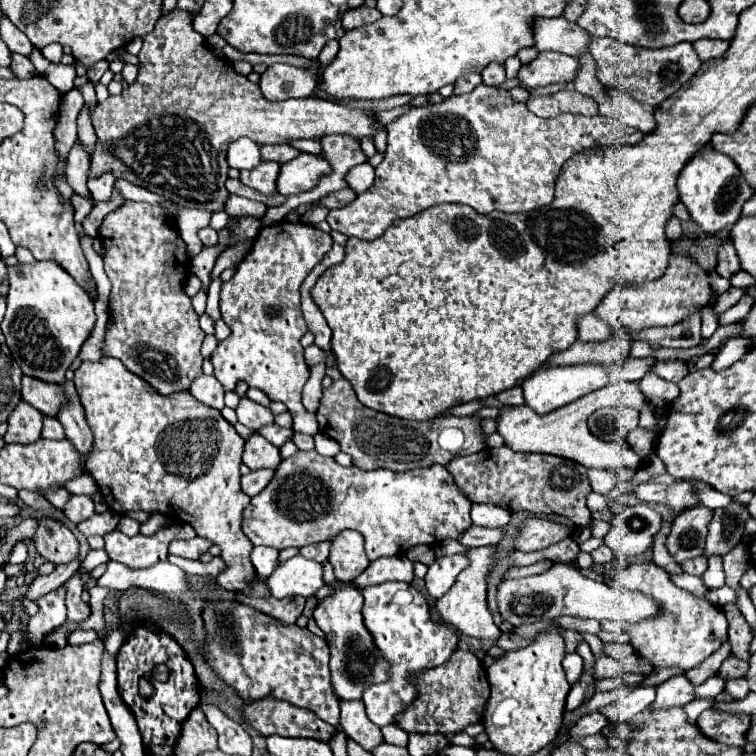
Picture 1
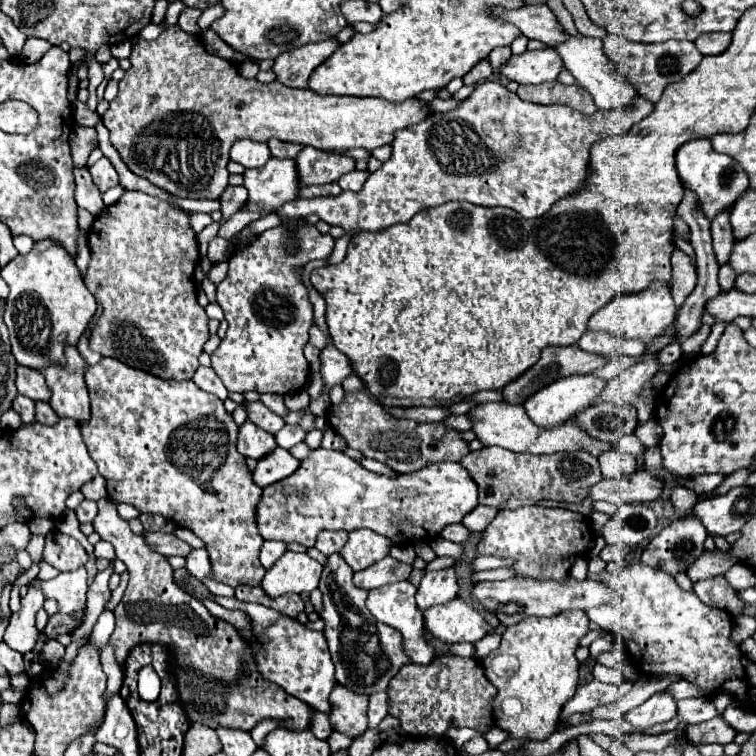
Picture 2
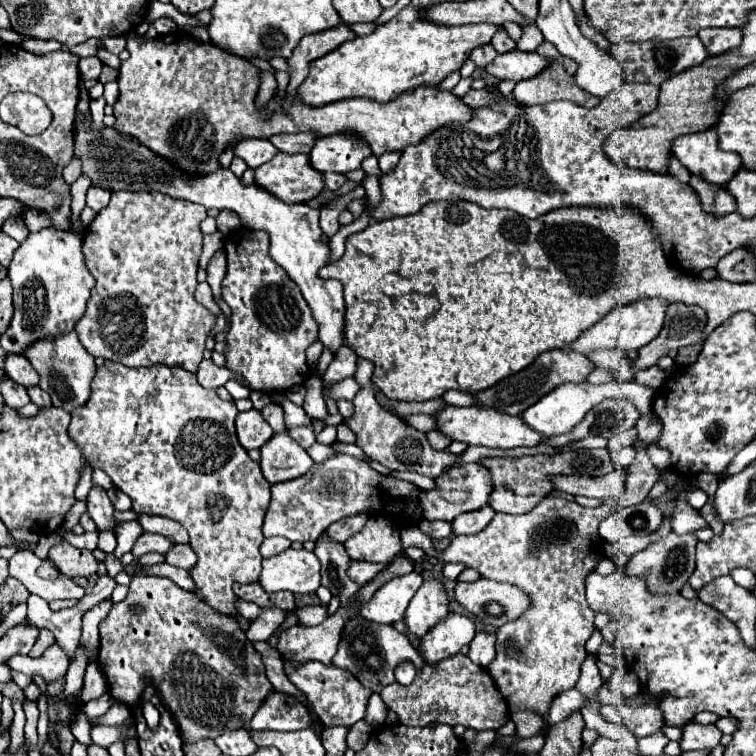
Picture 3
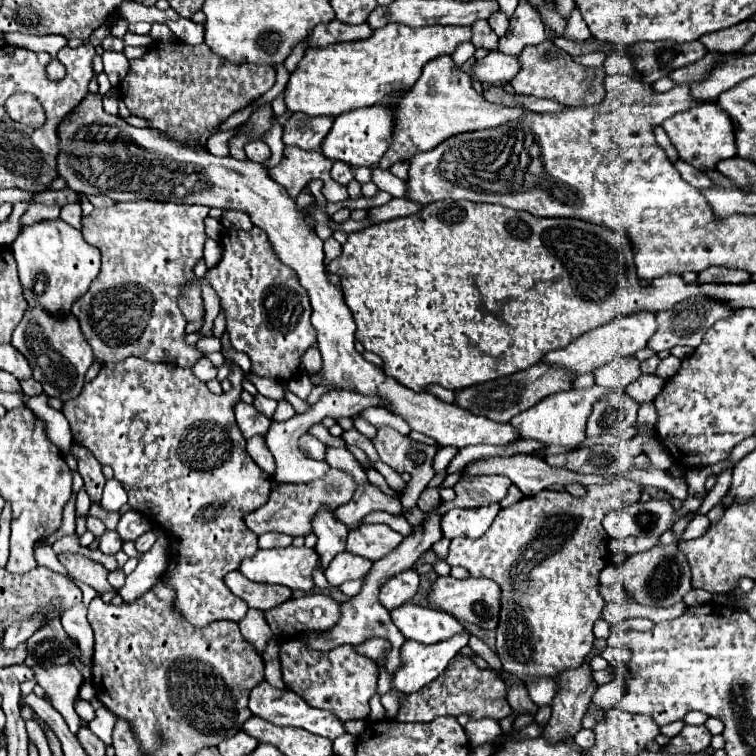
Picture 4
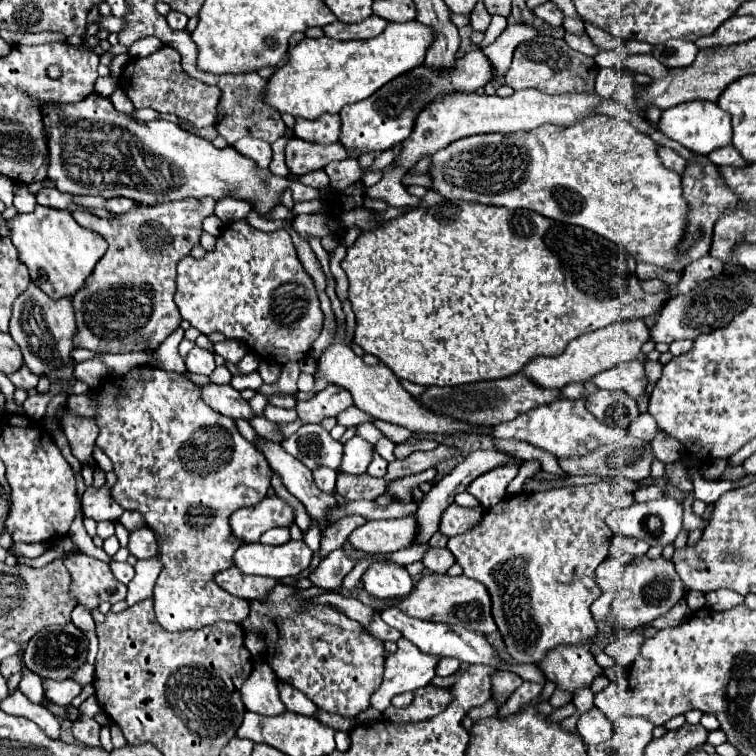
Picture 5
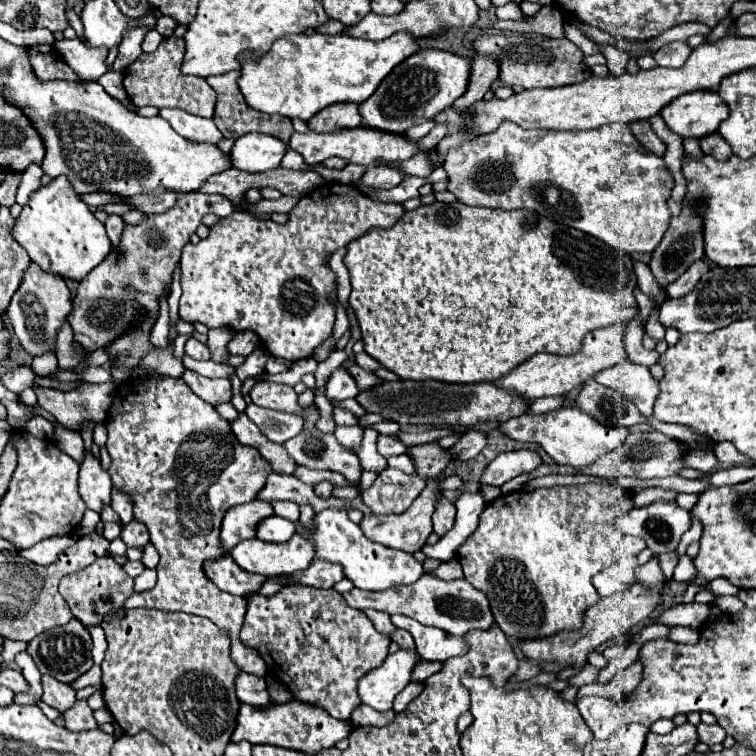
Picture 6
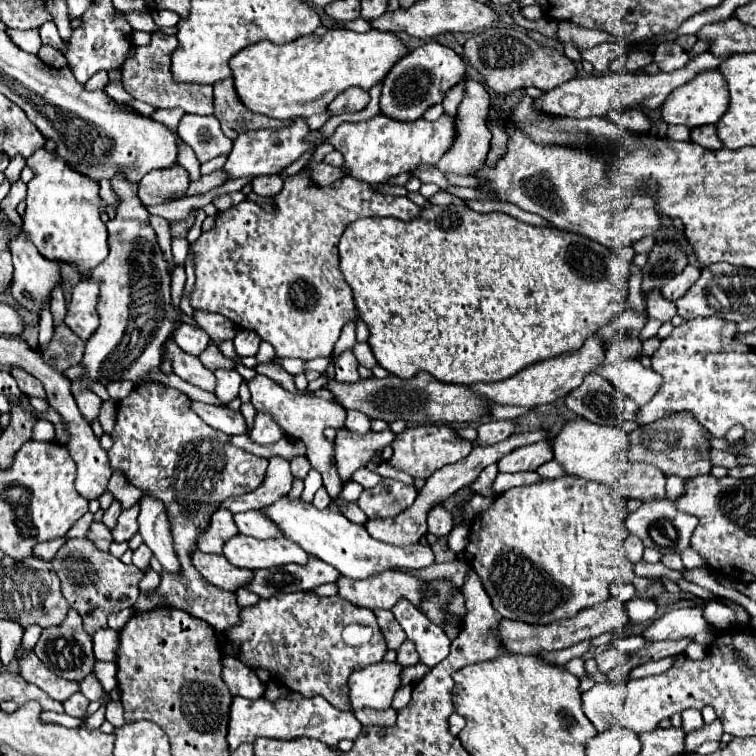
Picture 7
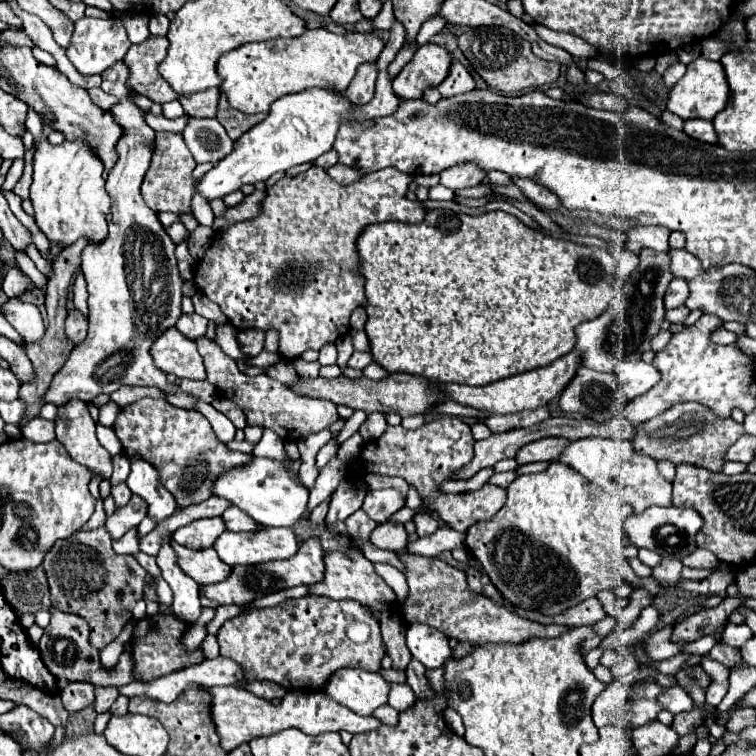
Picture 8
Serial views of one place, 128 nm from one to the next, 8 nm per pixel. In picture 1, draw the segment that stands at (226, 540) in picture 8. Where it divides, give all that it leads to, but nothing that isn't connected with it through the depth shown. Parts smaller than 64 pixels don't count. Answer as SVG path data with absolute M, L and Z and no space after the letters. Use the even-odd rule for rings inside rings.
M298 554L278 564L276 570L266 578L266 586L274 598L312 596L318 588L324 586L322 564Z

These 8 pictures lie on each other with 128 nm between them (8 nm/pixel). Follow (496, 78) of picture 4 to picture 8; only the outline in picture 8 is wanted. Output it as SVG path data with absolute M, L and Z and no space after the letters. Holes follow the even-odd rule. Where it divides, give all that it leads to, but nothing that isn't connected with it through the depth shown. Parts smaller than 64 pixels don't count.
M422 44L414 58L402 68L402 74L394 78L392 88L402 100L422 98L422 90L426 86L438 86L450 68L452 56L444 46L438 44Z

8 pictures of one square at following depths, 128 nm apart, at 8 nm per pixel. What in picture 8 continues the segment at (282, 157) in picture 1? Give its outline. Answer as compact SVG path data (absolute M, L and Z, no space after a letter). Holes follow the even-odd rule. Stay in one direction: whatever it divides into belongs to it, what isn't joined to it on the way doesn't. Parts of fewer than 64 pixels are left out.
M364 62L360 64L354 80L350 82L350 86L344 90L344 94L358 106L368 104L374 96L374 86L376 86L376 78L378 78L378 64L376 62Z

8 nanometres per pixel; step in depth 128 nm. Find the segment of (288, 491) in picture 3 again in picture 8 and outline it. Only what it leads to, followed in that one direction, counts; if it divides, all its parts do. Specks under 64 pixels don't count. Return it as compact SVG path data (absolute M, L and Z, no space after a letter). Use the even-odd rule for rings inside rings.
M204 518L198 522L190 522L190 526L182 526L174 532L178 544L188 546L192 550L204 550L214 544L214 540L226 530L222 518Z

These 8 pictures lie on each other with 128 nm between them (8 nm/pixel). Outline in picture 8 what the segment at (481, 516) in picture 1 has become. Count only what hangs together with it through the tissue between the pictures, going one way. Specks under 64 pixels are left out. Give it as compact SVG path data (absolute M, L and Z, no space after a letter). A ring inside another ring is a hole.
M418 514L414 516L414 524L416 524L416 534L422 538L422 536L430 536L436 528L438 528L438 522L432 514Z

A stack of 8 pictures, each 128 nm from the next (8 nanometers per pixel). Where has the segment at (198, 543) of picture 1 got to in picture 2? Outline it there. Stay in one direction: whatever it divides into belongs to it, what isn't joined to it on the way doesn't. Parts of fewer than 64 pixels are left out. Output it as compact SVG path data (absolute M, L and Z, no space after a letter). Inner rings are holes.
M146 532L144 534L146 538L146 544L158 552L158 554L164 554L164 556L186 556L192 548L178 540L174 534L166 534L166 532Z

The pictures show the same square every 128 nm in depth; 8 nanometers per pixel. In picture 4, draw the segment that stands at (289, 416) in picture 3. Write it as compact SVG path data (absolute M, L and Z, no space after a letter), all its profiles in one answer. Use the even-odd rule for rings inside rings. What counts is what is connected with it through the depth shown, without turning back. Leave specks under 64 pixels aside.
M318 424L318 426L312 426L308 432L312 432L316 438L320 438L322 442L326 442L326 446L336 446L336 444L340 444L340 440L336 440L322 424Z

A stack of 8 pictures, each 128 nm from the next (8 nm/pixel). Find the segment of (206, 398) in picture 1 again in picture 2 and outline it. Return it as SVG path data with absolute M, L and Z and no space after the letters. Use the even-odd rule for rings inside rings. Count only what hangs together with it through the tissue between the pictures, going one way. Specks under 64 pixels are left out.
M200 366L200 368L196 370L196 374L194 374L192 380L194 380L202 390L206 390L206 392L210 392L210 394L216 394L216 396L222 398L222 400L228 398L228 390L226 390L226 386L222 384L220 376L218 376L212 368L208 368L208 366Z

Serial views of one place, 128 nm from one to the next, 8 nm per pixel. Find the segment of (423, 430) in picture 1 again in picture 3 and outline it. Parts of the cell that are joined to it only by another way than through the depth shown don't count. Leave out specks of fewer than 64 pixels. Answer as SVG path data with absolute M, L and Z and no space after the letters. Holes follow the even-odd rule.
M358 358L356 362L356 382L360 384L360 390L356 394L354 402L354 416L346 422L346 426L350 426L356 434L356 444L376 462L384 464L386 468L394 468L394 470L406 470L406 472L418 472L424 474L428 478L438 478L444 470L444 466L454 464L458 460L458 456L450 456L446 450L438 452L434 450L424 432L418 432L410 426L406 426L396 414L386 412L374 398L372 392L372 374L374 374L374 364L366 358Z

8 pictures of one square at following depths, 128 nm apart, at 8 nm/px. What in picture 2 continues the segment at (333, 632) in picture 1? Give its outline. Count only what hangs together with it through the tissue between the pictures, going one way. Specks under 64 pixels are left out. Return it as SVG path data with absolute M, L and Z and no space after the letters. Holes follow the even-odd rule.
M330 554L324 566L320 586L324 594L324 610L320 616L326 622L324 634L330 646L332 662L336 666L336 680L358 694L374 694L388 688L390 680L404 664L410 664L404 650L404 638L396 628L378 622L366 608L368 590L356 588L352 582L352 568L340 554Z

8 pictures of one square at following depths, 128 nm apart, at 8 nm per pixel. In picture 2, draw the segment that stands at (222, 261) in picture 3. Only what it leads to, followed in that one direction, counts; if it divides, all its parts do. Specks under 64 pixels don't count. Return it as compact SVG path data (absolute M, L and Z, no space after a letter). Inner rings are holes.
M218 262L218 264L212 264L212 268L208 272L208 278L210 278L212 284L218 286L226 278L226 274L228 274L228 262Z

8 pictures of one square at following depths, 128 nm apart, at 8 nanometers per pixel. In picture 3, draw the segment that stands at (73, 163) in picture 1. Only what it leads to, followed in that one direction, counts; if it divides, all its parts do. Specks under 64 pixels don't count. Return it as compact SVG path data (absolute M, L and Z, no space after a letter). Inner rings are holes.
M90 186L88 188L88 198L86 198L86 204L92 208L92 210L102 210L110 200L110 192L102 190L102 188L96 188L96 186Z

